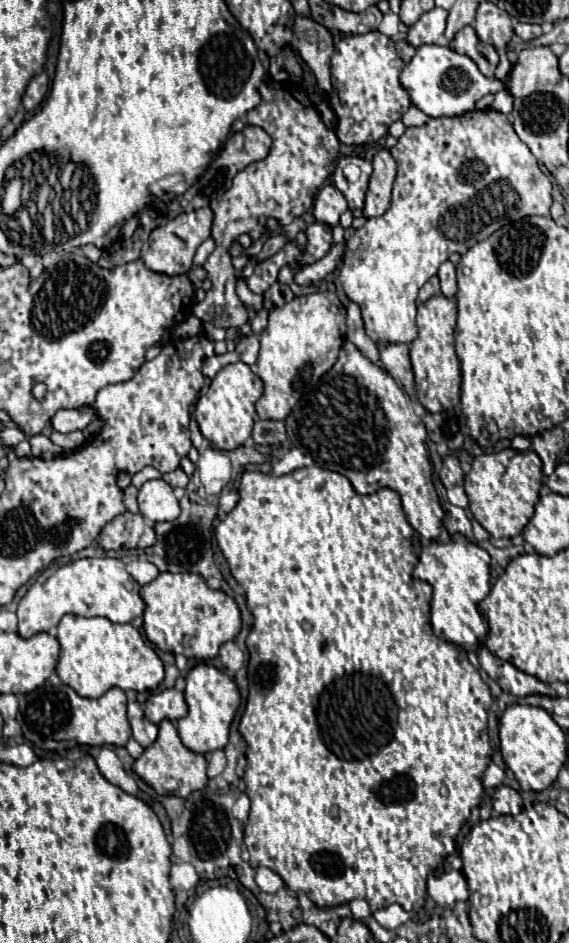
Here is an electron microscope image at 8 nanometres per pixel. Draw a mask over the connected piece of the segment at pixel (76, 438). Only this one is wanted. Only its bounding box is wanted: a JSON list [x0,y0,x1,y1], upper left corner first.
[50,430,84,450]

